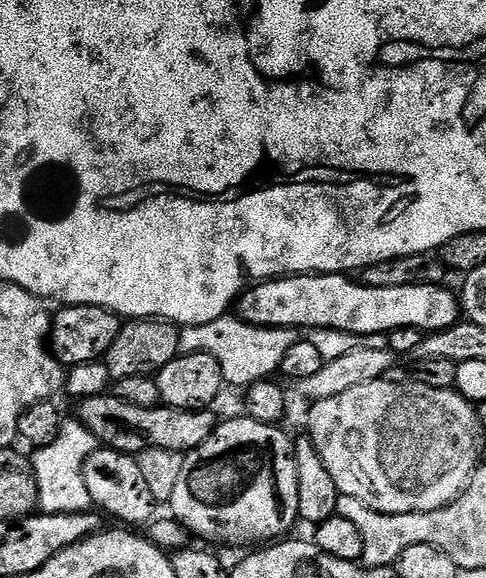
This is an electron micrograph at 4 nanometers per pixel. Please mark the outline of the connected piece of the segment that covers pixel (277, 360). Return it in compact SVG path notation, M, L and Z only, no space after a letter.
M228 313L205 325L183 327L179 334L179 352L183 355L204 352L213 356L221 365L224 382L243 389L258 380L274 376L279 371L285 354L289 353L290 346L301 338L303 333L300 328L253 326Z

